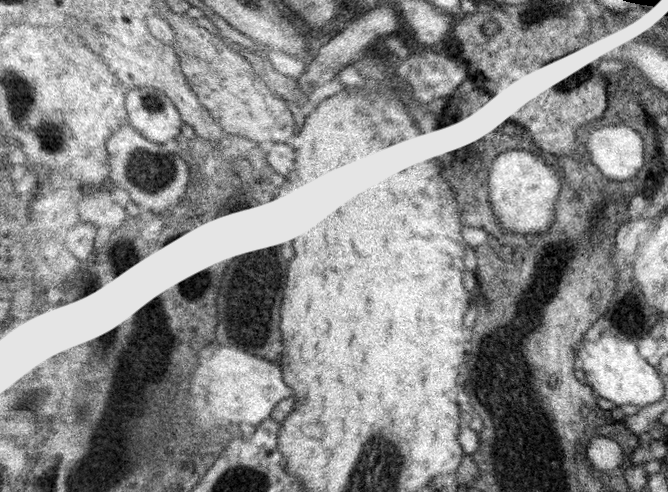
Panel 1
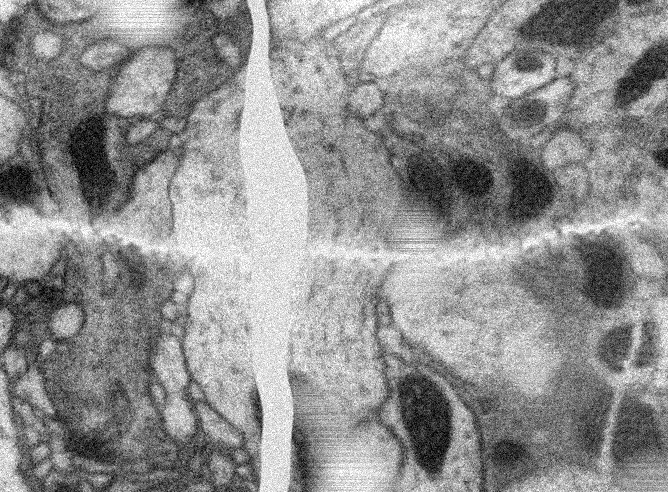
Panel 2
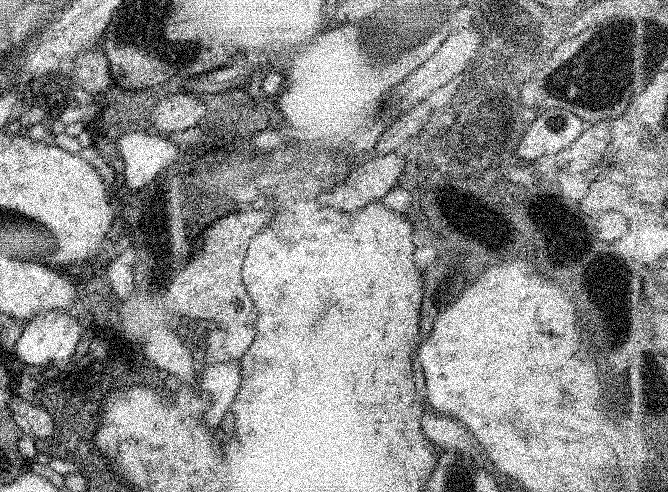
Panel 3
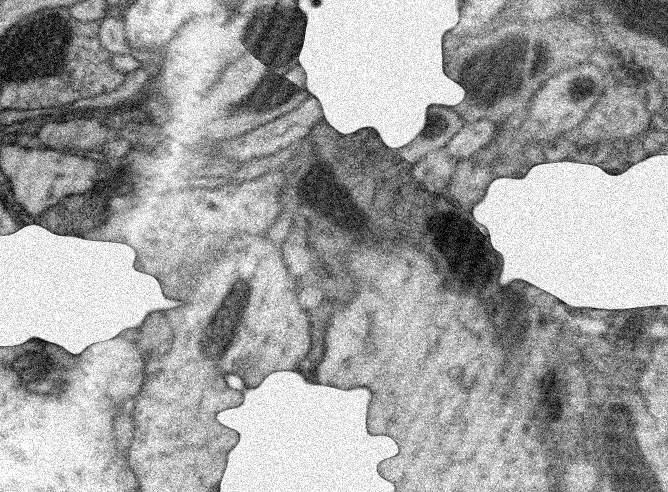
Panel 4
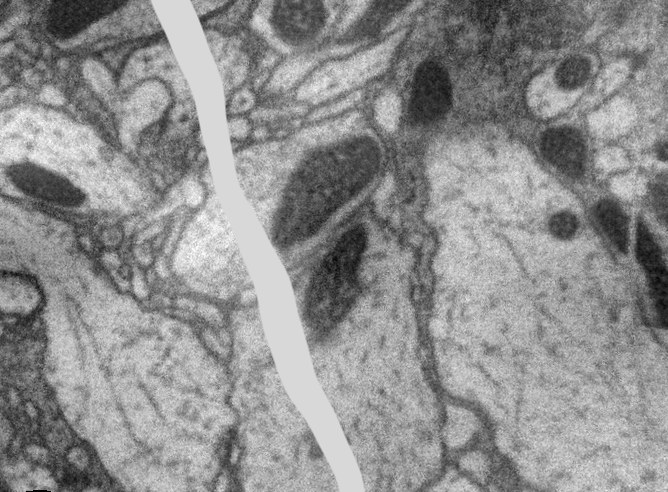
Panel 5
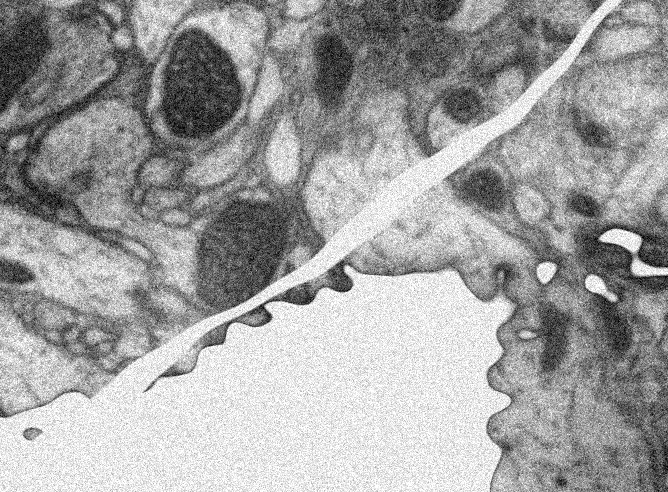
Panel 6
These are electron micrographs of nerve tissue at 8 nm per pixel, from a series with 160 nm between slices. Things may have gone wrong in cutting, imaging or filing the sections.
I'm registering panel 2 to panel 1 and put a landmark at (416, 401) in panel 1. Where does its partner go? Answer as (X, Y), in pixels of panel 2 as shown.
(229, 302)

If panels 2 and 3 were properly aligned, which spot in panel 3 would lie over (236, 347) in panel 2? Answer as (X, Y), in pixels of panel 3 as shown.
(288, 407)

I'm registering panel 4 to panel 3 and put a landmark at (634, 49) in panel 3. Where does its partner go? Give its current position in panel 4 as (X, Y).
(524, 53)

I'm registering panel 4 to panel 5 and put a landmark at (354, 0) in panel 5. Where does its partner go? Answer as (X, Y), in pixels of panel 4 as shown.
(257, 74)

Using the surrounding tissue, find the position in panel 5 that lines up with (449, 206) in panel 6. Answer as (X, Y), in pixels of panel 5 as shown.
(528, 154)

